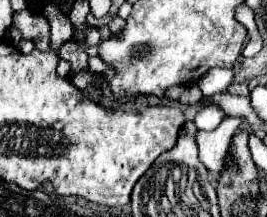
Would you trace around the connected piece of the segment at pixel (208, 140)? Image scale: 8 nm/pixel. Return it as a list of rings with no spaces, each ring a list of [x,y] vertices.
[[[227,116],[220,127],[217,126],[211,132],[197,132],[197,144],[199,144],[199,158],[205,164],[207,170],[219,172],[223,166],[223,158],[229,152],[231,136],[234,135],[239,125],[245,121],[242,116]]]

